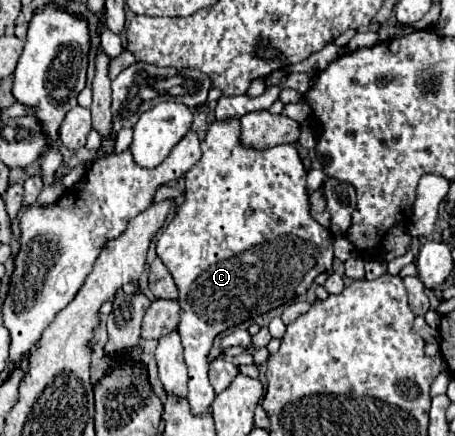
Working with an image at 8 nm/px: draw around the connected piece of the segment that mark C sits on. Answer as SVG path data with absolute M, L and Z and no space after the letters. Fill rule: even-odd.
M229 119L227 123L215 121L209 125L207 137L201 143L203 155L185 175L185 203L175 211L175 217L157 241L157 255L167 265L179 289L179 335L189 369L187 401L193 415L205 415L215 399L207 379L207 353L215 335L303 295L313 279L319 273L325 273L333 263L331 233L309 213L309 195L305 191L307 171L297 149L293 145L277 145L265 151L249 149L239 143L239 131L239 119Z

